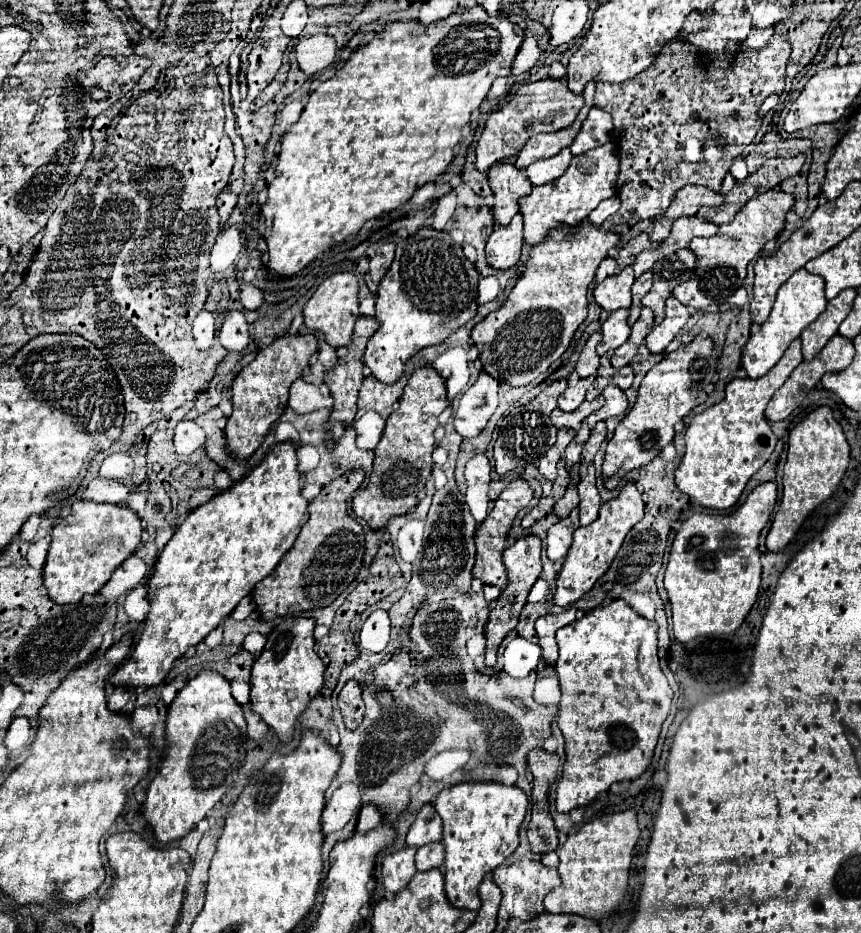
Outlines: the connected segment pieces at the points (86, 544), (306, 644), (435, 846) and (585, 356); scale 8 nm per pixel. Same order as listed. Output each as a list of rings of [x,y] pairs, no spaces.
[[[78,500],[70,514],[52,530],[52,542],[44,564],[44,586],[56,604],[76,604],[84,594],[96,594],[112,572],[134,554],[142,538],[140,518],[134,510],[118,504],[96,504]]]
[[[302,616],[280,622],[270,632],[262,654],[252,666],[250,706],[270,728],[274,728],[282,742],[290,742],[296,718],[306,710],[308,702],[324,684],[324,664],[314,650],[314,626],[314,620]]]
[[[430,842],[416,852],[416,868],[418,870],[432,870],[444,864],[444,848],[440,842]]]
[[[594,332],[588,338],[588,342],[586,342],[586,346],[584,346],[584,350],[582,350],[582,354],[580,354],[578,362],[576,362],[576,372],[578,372],[580,378],[596,374],[596,370],[600,366],[600,356],[596,354],[596,346],[598,346],[600,340],[602,340],[600,332]]]

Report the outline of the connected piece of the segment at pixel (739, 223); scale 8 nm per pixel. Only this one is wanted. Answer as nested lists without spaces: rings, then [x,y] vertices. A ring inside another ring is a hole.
[[[768,190],[758,198],[748,200],[736,218],[730,224],[722,224],[712,238],[694,238],[690,250],[698,258],[698,266],[690,280],[674,288],[674,296],[684,304],[696,310],[706,310],[708,306],[718,306],[726,302],[744,282],[746,268],[750,260],[762,250],[768,240],[774,240],[776,234],[784,228],[784,218],[794,206],[794,196],[786,192]]]

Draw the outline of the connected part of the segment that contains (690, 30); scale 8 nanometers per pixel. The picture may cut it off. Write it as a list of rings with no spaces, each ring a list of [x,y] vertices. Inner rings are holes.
[[[692,12],[692,16],[688,16],[686,20],[684,20],[684,28],[680,30],[680,36],[684,38],[684,36],[688,36],[688,34],[696,34],[696,32],[700,32],[700,28],[702,28],[702,14],[700,12]]]

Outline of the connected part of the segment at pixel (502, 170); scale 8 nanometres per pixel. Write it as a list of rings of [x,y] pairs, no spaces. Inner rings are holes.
[[[496,162],[488,170],[488,182],[496,204],[492,208],[496,224],[508,224],[512,216],[520,210],[518,198],[526,196],[532,190],[532,184],[526,176],[526,170],[514,168],[510,162]]]

